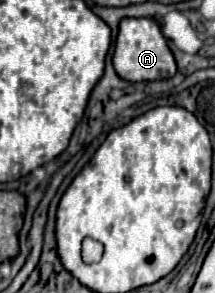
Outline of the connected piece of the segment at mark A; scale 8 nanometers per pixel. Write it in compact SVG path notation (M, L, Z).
M124 18L120 22L120 32L116 38L116 50L112 62L116 74L128 82L168 80L176 74L176 60L168 46L168 40L164 38L162 28L150 18Z

